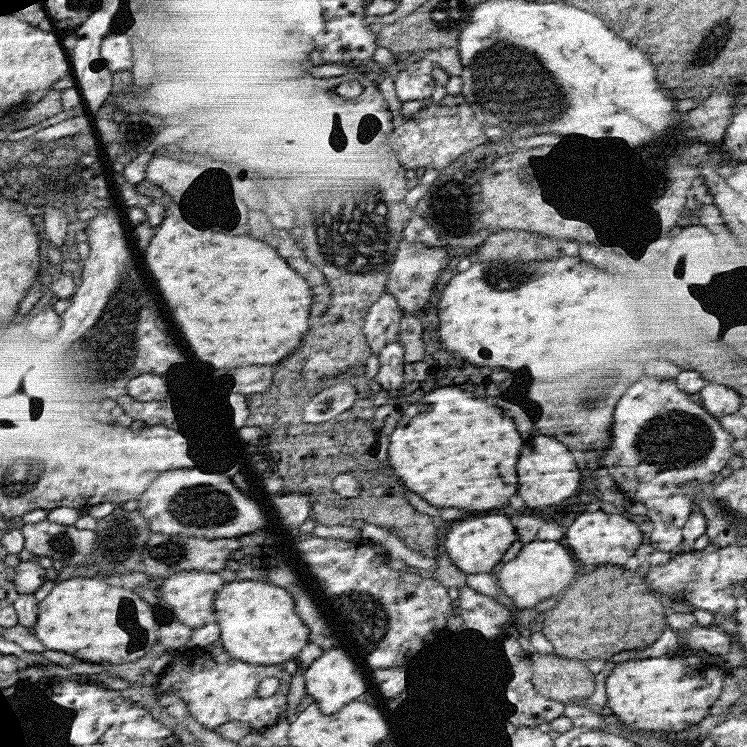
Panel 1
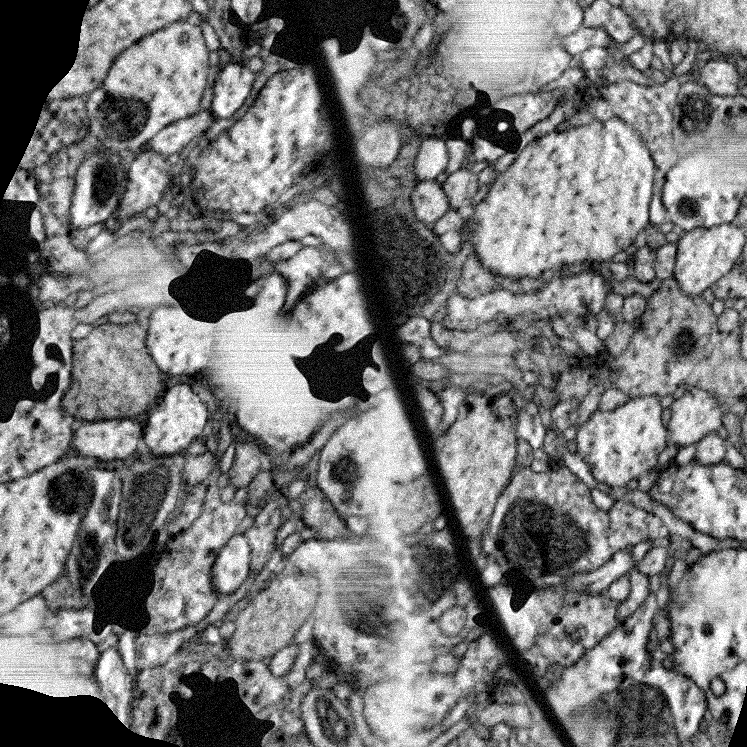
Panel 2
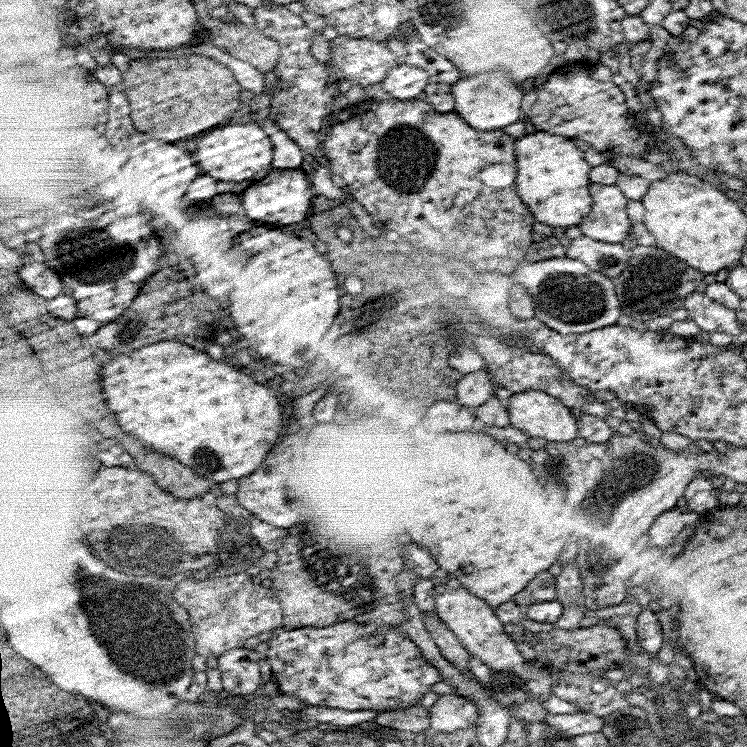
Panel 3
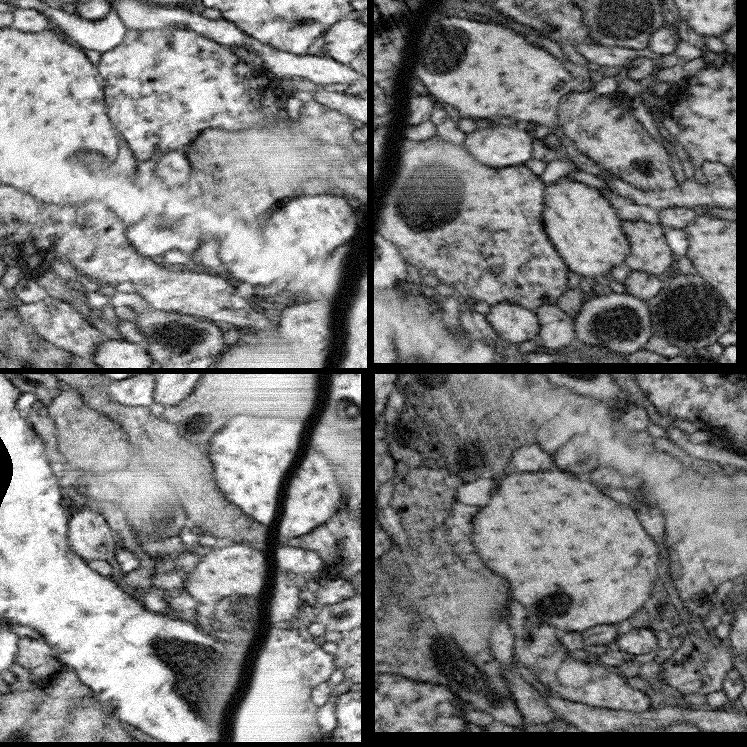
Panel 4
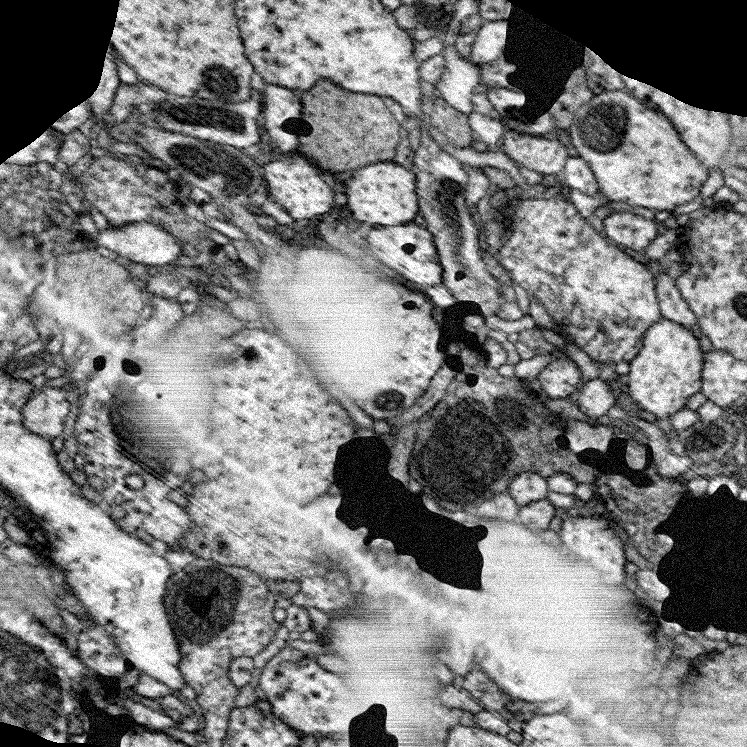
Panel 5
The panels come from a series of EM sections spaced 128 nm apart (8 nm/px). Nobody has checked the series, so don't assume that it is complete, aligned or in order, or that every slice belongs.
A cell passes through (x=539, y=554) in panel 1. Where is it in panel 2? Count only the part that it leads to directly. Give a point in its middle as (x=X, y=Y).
(x=181, y=337)

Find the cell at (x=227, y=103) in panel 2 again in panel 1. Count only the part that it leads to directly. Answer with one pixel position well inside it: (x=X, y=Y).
(x=337, y=676)

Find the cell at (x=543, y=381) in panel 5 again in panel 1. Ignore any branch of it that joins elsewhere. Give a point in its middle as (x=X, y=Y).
(x=54, y=460)

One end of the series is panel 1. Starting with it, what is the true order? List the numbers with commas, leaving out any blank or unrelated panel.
1, 3, 4, 5, 2

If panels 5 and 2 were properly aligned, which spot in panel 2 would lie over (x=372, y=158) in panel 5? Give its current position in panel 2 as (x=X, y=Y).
(x=140, y=352)

